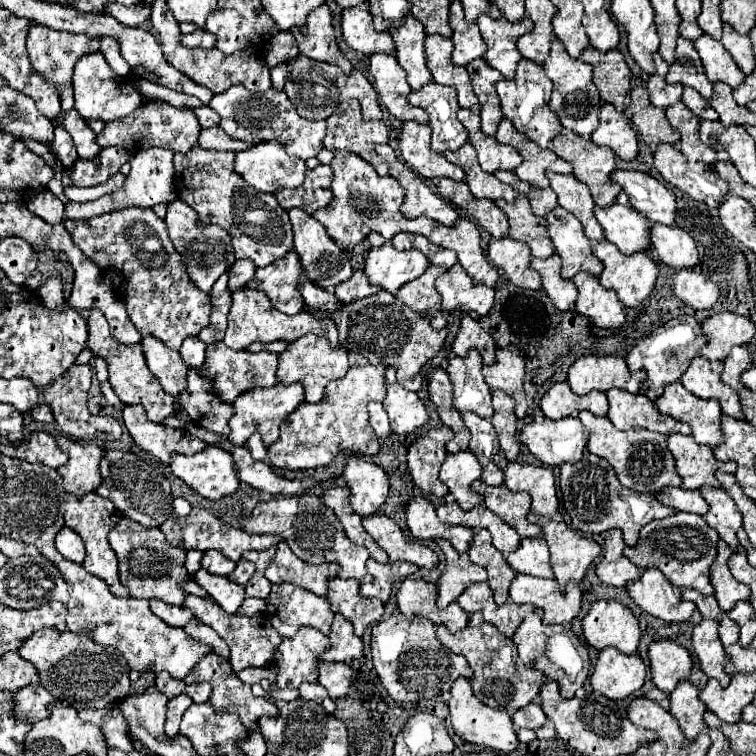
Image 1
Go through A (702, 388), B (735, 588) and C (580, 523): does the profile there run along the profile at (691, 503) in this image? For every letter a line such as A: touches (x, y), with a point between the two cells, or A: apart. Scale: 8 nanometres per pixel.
A: apart
B: apart
C: touches (663, 503)

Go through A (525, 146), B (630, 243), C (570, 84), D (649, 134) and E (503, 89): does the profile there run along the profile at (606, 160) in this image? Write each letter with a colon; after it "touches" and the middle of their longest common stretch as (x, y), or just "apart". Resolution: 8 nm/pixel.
A: touches (562, 158)
B: touches (605, 206)
C: touches (576, 133)
D: apart
E: touches (554, 137)

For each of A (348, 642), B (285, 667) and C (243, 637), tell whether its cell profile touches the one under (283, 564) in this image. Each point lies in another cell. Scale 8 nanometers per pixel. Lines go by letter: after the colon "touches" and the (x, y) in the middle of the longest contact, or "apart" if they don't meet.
A: apart
B: apart
C: apart

